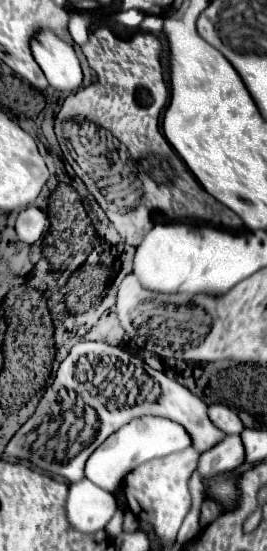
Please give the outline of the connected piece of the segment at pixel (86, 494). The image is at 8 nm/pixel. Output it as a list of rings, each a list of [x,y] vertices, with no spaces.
[[[81,480],[69,484],[65,500],[67,524],[81,534],[105,532],[109,520],[117,512],[117,500],[107,490]]]

